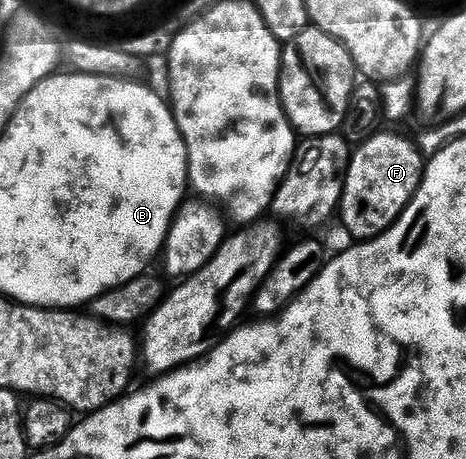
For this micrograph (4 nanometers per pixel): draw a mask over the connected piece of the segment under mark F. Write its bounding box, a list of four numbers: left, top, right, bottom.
[339,132,427,243]

